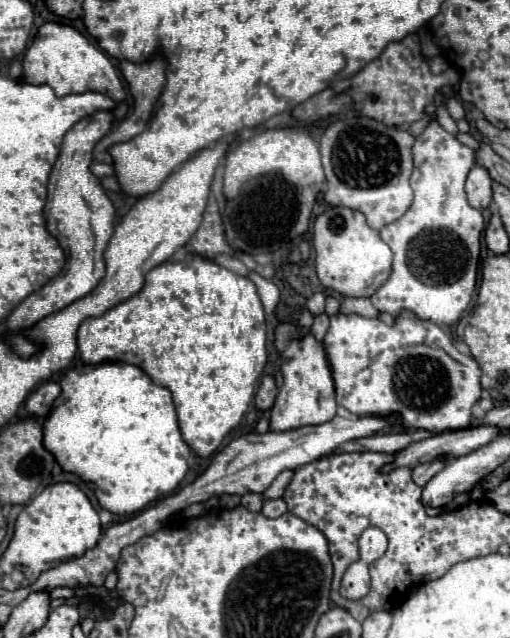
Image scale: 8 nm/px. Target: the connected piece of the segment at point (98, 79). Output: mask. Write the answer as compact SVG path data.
M46 23L40 27L34 43L24 52L22 81L28 85L50 85L58 97L86 91L102 91L114 101L124 101L126 97L119 73L108 55L96 49L76 29L60 23Z

